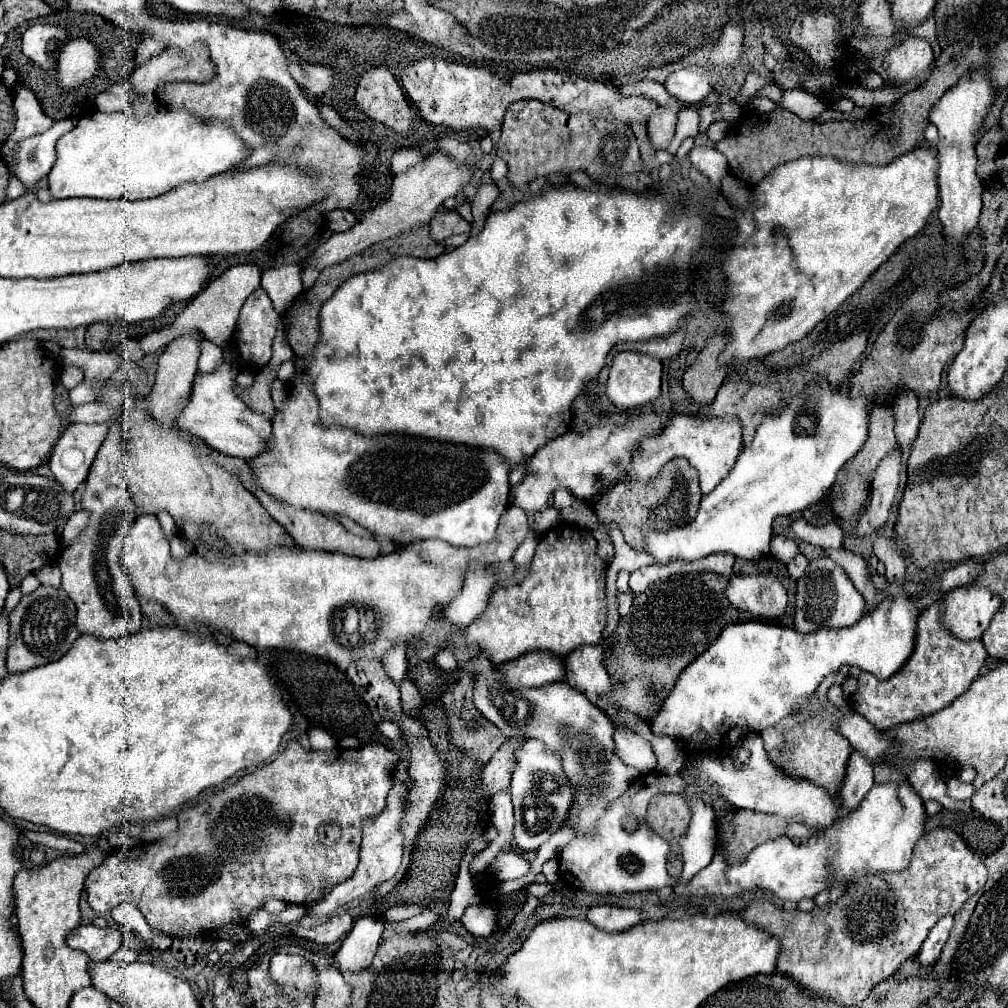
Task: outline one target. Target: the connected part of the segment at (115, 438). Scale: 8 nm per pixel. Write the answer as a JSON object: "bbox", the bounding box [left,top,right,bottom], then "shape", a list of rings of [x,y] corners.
{"bbox":[59,423,141,639],"shape":[[[115,423],[109,429],[109,435],[103,441],[85,481],[81,507],[91,515],[89,523],[59,559],[63,589],[77,605],[77,629],[101,639],[131,635],[141,627],[139,601],[121,569],[121,547],[125,539],[123,533],[129,531],[131,523],[137,517],[137,507],[121,469],[125,457],[125,427],[121,423]]]}

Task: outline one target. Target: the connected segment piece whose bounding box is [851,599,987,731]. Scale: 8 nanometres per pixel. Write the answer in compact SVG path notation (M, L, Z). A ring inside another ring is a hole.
M933 601L919 613L915 631L915 649L907 663L889 679L881 681L871 673L861 673L859 689L851 699L851 707L861 713L877 729L889 729L897 723L907 723L919 717L927 717L947 707L955 697L965 693L971 681L979 675L987 659L987 651L979 639L961 641L955 639L941 623L941 601Z

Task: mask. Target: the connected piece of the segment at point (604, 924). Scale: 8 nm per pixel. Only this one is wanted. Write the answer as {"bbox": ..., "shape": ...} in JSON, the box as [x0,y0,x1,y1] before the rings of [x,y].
{"bbox":[587,905,641,933],"shape":[[[595,905],[587,911],[587,919],[609,933],[619,933],[641,923],[641,913],[637,909],[623,909],[615,905]]]}

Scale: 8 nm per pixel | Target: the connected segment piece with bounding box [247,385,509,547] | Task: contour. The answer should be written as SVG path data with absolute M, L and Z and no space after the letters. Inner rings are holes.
M309 385L293 389L291 395L287 397L287 401L283 403L283 409L277 411L275 419L273 419L273 435L267 443L267 449L263 453L259 453L255 459L247 461L247 465L251 467L257 485L269 493L271 497L275 497L277 501L285 501L293 507L299 509L309 509L309 511L317 511L317 513L335 513L335 515L345 515L349 519L353 519L355 523L359 523L361 527L369 529L379 541L393 541L397 545L405 545L411 541L419 541L419 539L441 539L447 541L455 547L475 547L481 543L489 543L497 531L499 525L499 517L501 517L501 507L507 507L507 493L509 493L509 483L507 483L507 475L509 475L509 465L503 461L501 455L497 455L491 449L475 449L475 447L467 447L467 445L453 445L453 443L437 443L437 441L427 441L427 439L419 439L419 437L407 437L407 435L379 435L379 437L365 437L361 433L357 433L355 429L349 427L341 427L341 425L329 425L323 427L319 423L319 413L317 413L317 399L313 397L313 391Z

